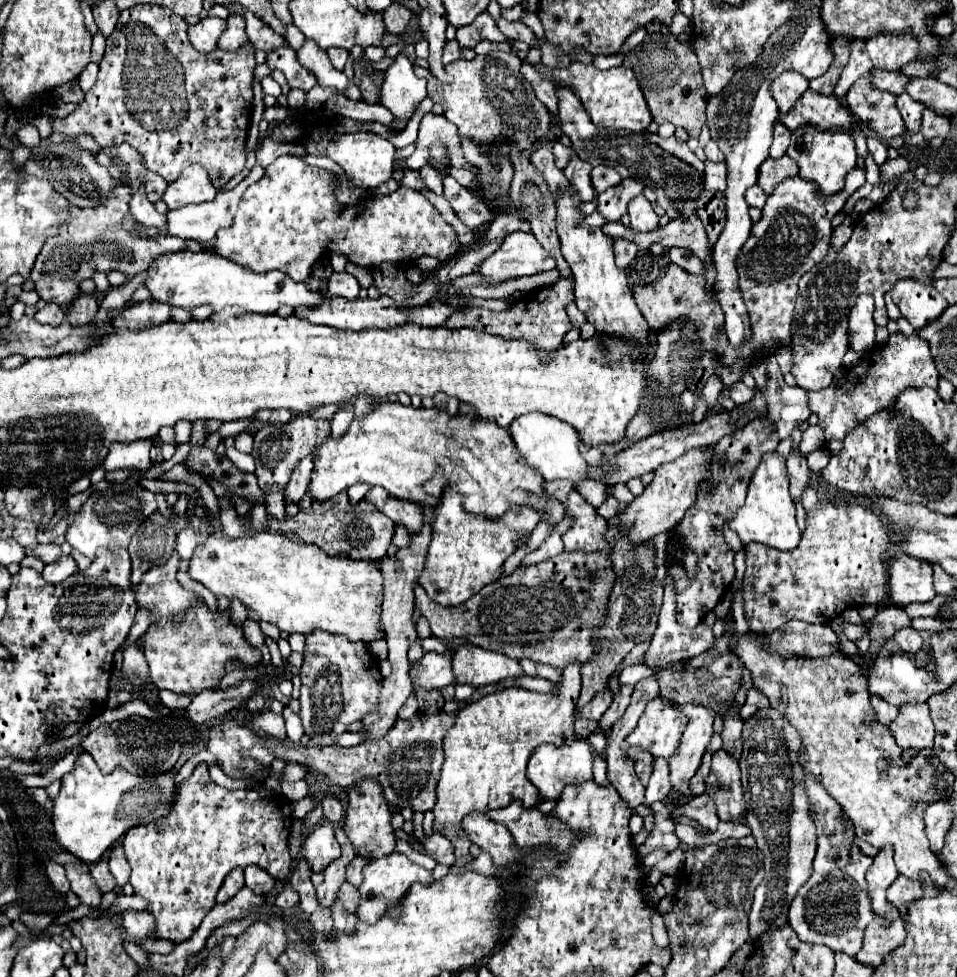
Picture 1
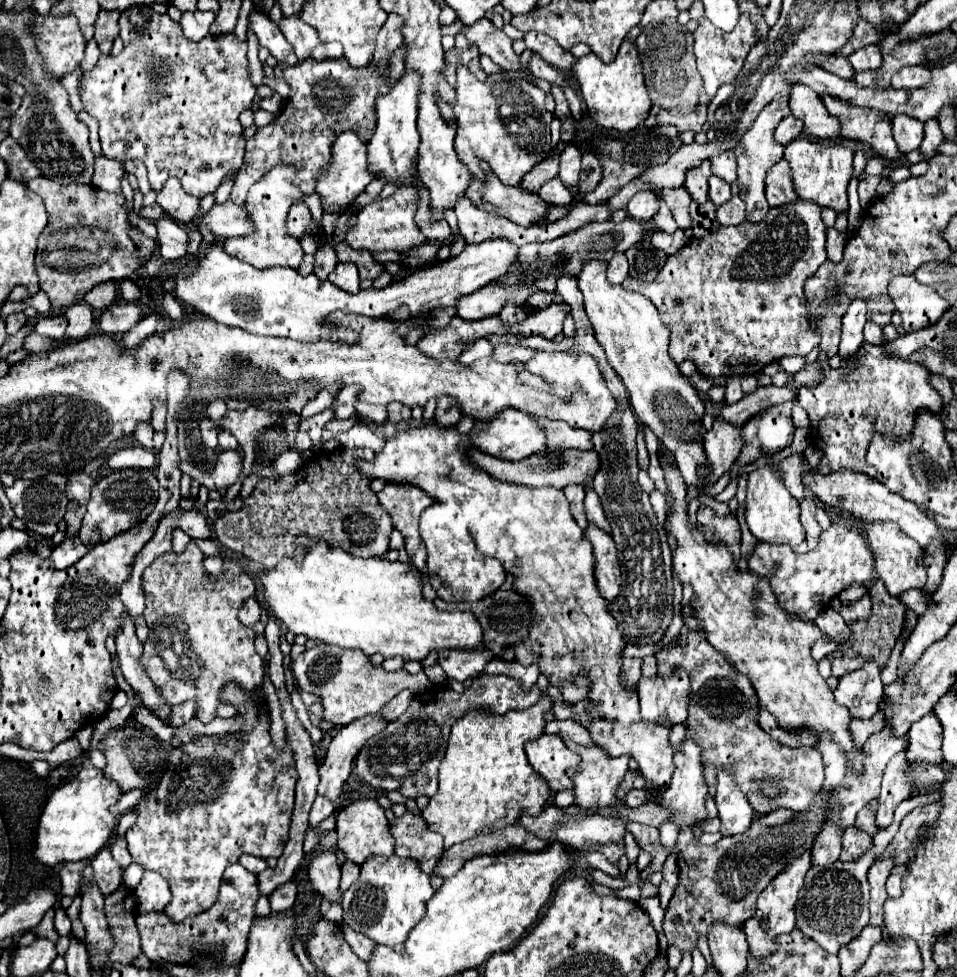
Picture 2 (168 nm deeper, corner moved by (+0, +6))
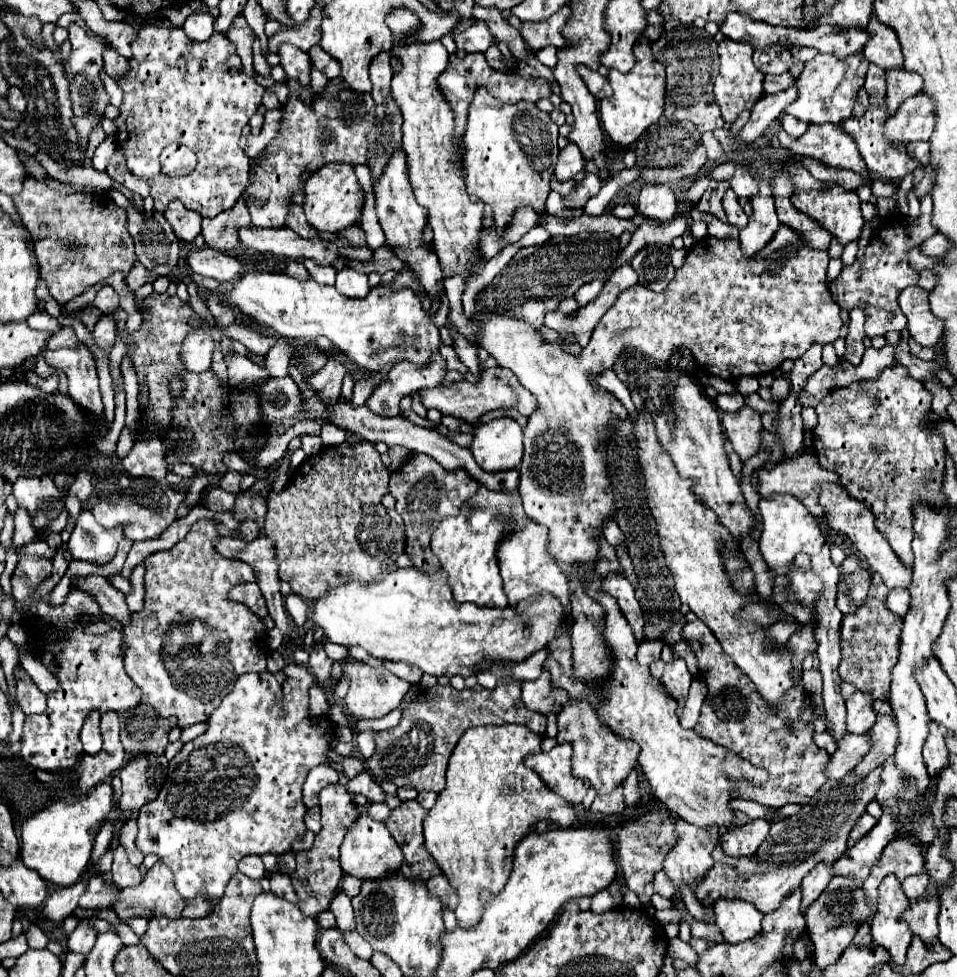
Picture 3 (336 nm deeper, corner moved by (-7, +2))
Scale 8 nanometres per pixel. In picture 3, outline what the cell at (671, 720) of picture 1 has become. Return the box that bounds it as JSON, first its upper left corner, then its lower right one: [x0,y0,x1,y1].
[651,658,691,708]

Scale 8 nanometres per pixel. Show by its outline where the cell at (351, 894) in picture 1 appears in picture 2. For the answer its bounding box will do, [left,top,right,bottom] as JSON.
[320,900,344,924]

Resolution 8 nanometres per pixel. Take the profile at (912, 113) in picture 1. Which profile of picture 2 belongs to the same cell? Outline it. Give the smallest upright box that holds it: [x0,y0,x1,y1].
[892,116,924,154]

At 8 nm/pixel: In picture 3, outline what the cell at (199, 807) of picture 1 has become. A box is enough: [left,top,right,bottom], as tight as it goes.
[137,664,335,906]

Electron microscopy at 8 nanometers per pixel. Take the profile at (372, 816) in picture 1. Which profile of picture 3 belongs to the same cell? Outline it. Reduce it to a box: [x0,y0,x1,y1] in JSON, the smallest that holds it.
[341,812,403,880]

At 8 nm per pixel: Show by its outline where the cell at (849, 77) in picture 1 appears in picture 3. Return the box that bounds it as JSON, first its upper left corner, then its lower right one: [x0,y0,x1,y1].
[863,64,885,104]

